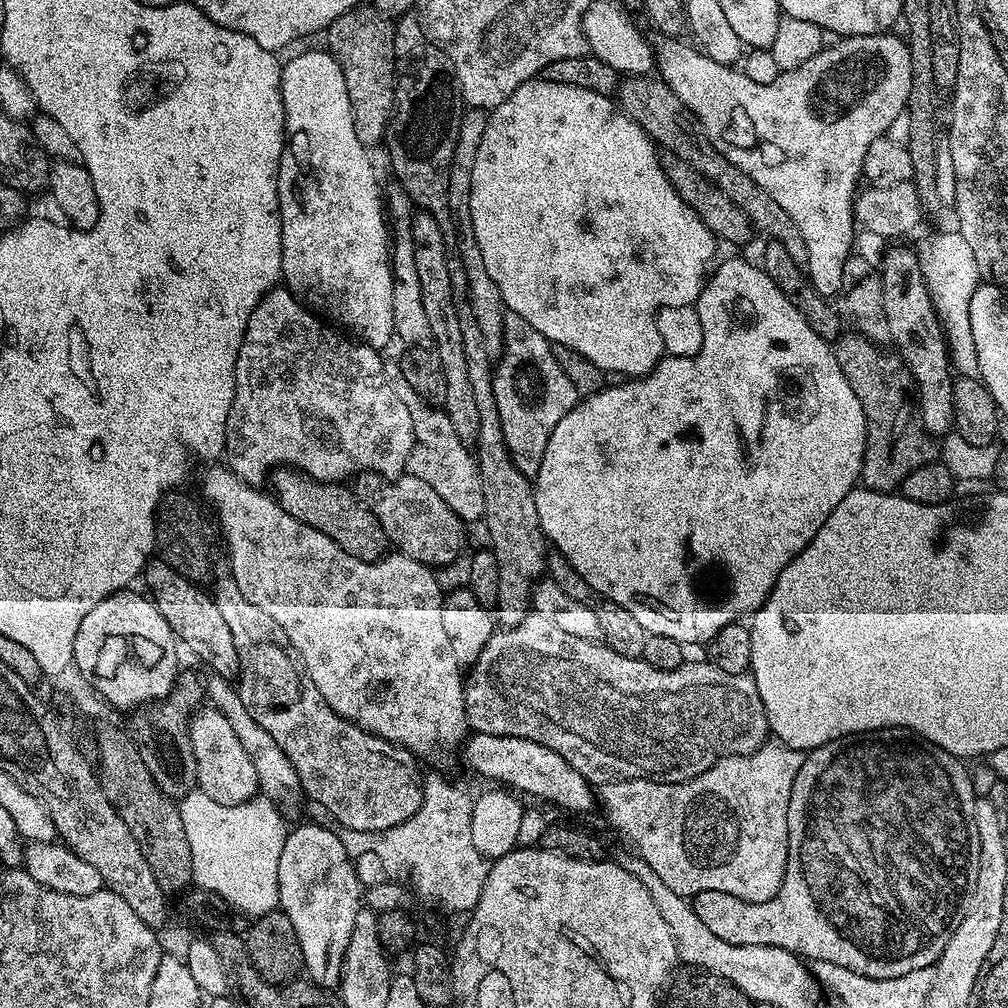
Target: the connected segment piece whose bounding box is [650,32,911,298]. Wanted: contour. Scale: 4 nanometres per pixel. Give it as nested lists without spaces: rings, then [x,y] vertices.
[[[875,32],[869,36],[846,36],[837,39],[835,41],[837,44],[829,43],[818,54],[814,54],[814,58],[802,62],[802,66],[798,66],[789,72],[781,72],[780,76],[775,78],[774,82],[770,82],[769,85],[752,82],[739,67],[714,62],[714,58],[710,58],[691,43],[688,43],[689,45],[683,44],[683,39],[656,34],[650,40],[654,49],[654,64],[658,69],[659,79],[666,81],[670,90],[674,90],[674,94],[678,94],[678,98],[682,98],[686,107],[696,115],[701,129],[706,133],[709,142],[714,146],[714,150],[723,152],[726,159],[734,162],[734,166],[738,166],[738,170],[742,170],[742,174],[750,174],[750,178],[754,178],[754,182],[758,182],[758,186],[762,186],[766,190],[766,194],[770,194],[770,198],[774,198],[774,202],[778,202],[778,206],[782,206],[782,210],[786,210],[786,214],[790,214],[790,218],[794,218],[794,222],[808,247],[806,265],[808,281],[814,286],[814,290],[818,290],[818,294],[829,298],[835,298],[843,288],[842,270],[846,266],[848,257],[854,252],[853,201],[858,193],[856,183],[861,183],[862,180],[866,150],[870,150],[870,142],[874,142],[880,136],[885,135],[890,122],[894,122],[894,118],[898,118],[898,114],[902,114],[907,109],[907,95],[910,94],[911,82],[910,50],[901,37],[899,40],[898,37],[892,35],[888,32]]]

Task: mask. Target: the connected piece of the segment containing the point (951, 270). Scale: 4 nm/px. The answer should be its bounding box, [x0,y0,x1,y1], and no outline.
[922,256,982,377]

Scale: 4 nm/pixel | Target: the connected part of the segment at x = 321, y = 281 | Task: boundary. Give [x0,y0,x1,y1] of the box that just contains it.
[276,50,396,350]

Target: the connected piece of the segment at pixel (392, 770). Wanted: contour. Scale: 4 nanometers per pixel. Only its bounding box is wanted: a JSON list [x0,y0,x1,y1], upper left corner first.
[210,575,424,832]

